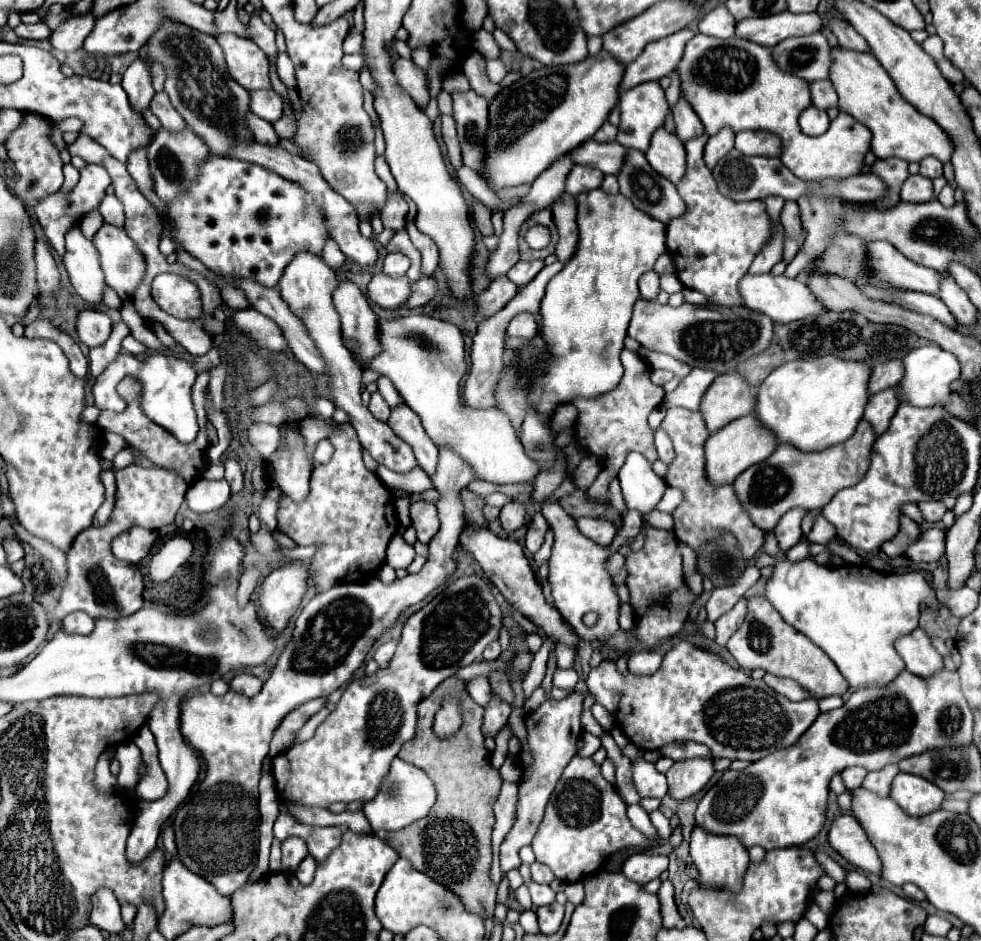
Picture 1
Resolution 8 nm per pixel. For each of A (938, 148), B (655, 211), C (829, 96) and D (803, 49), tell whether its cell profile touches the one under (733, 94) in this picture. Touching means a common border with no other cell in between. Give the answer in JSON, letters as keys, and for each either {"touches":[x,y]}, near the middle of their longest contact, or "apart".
{"A":{"touches":[861,124]},"B":"apart","C":{"touches":[810,94]},"D":{"touches":[785,69]}}

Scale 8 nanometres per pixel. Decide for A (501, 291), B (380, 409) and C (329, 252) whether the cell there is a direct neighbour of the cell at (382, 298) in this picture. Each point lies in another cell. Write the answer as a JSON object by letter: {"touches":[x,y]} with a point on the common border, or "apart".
{"A":"apart","B":"apart","C":"apart"}

